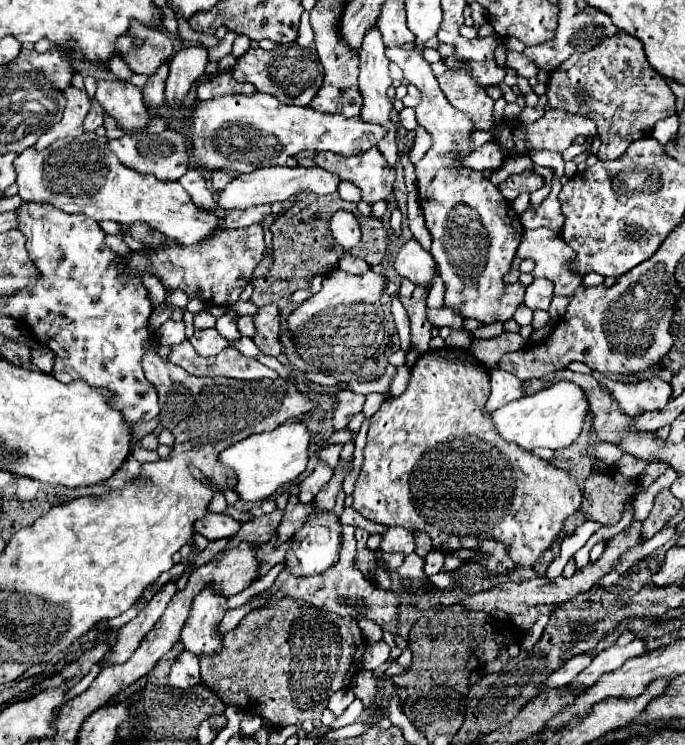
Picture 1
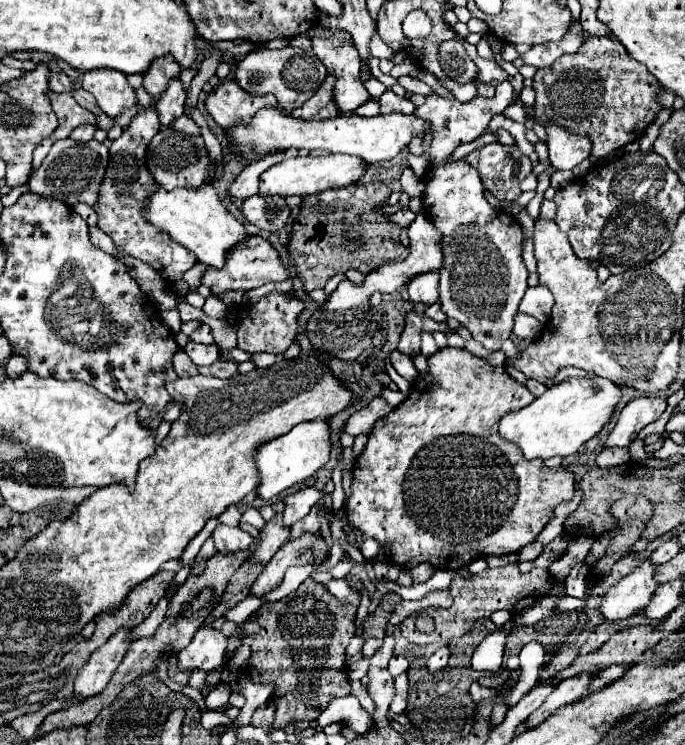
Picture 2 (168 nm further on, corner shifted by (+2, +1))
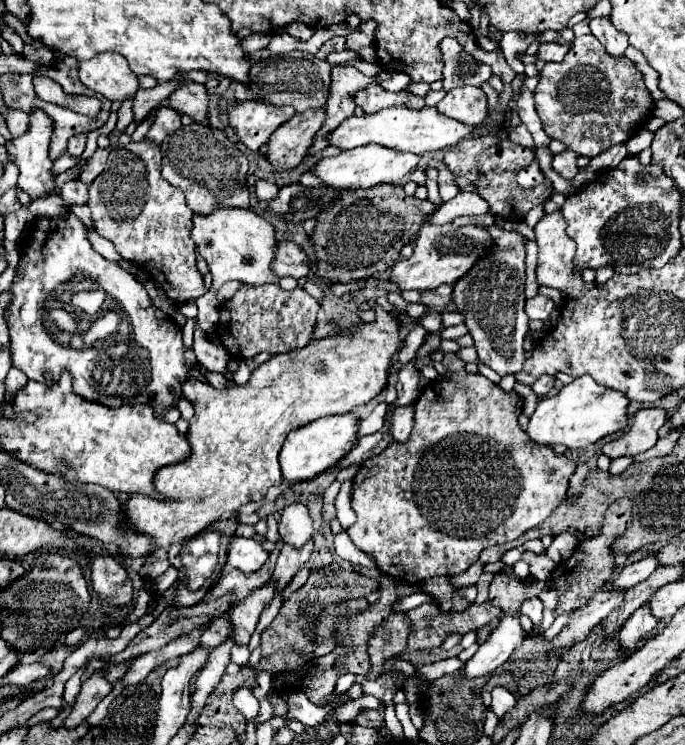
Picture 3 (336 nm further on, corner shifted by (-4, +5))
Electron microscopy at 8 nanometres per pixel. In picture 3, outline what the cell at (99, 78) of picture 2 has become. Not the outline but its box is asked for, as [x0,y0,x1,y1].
[80,53,140,101]

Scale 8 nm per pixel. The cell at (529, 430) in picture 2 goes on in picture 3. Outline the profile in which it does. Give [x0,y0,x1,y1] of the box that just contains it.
[526,375,630,449]

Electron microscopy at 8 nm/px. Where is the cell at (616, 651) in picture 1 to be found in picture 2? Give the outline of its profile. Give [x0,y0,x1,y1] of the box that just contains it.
[526,677,592,729]

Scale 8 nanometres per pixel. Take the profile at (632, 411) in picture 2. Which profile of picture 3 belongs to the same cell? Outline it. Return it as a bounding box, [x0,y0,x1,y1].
[602,407,666,459]

